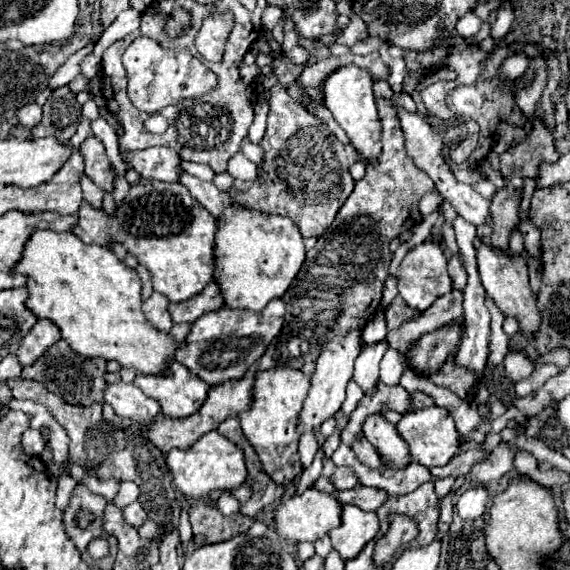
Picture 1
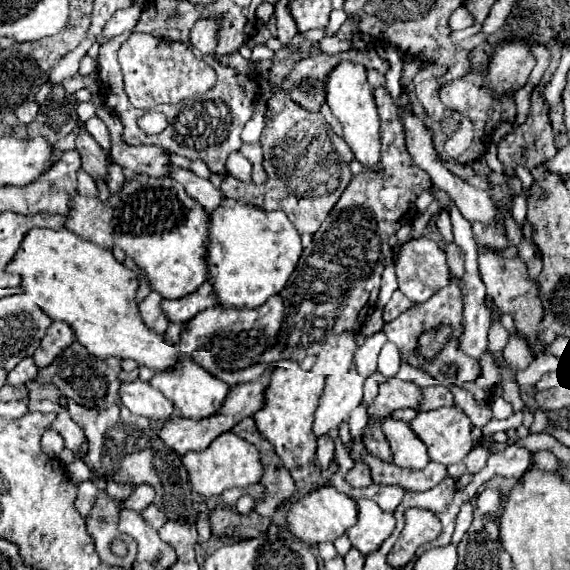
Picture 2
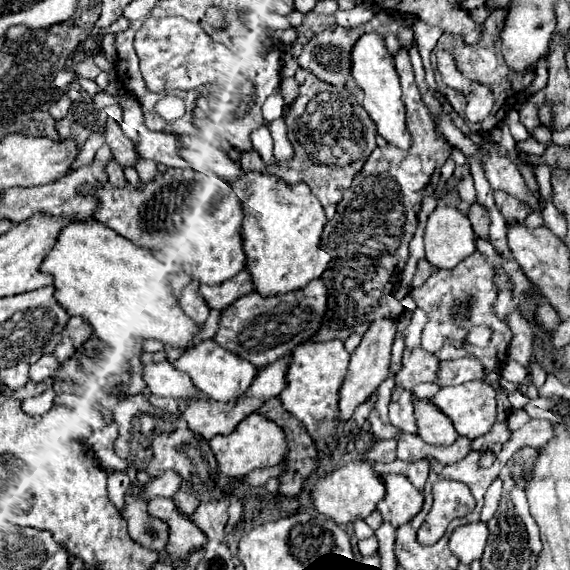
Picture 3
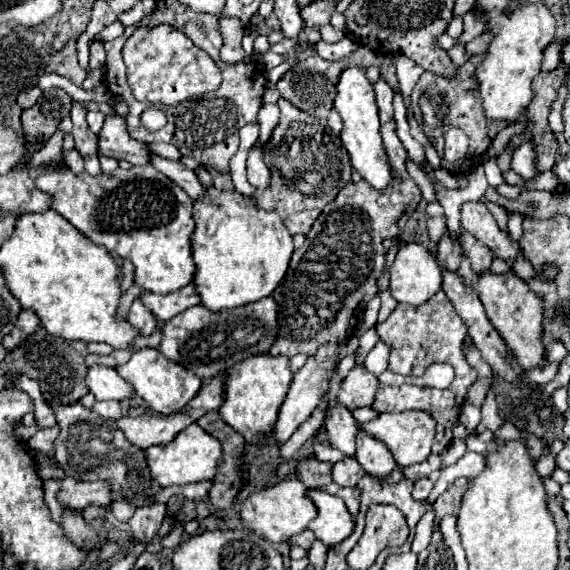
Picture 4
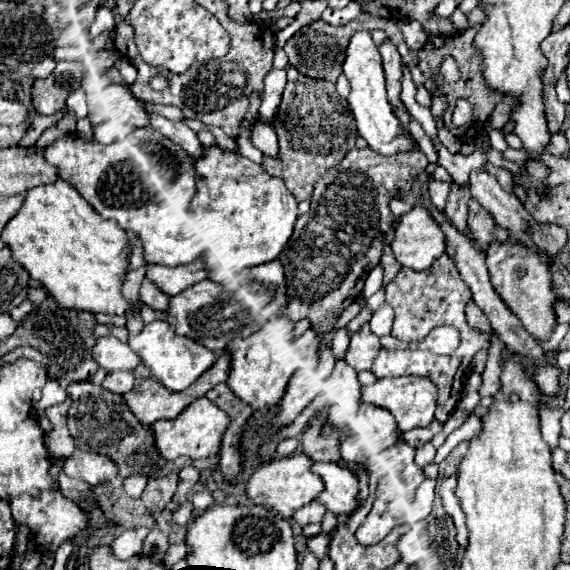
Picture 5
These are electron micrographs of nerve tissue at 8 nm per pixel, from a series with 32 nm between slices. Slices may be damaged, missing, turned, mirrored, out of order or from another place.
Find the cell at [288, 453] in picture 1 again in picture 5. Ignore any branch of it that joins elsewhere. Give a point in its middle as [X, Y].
[260, 367]

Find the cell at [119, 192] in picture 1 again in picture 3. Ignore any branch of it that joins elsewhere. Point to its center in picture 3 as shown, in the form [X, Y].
[147, 169]

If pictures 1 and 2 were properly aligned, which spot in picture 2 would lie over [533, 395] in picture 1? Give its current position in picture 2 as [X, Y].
[550, 392]

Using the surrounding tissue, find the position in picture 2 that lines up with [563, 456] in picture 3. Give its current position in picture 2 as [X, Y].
[534, 486]

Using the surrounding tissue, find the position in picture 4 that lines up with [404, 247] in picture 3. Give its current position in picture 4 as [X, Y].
[370, 281]

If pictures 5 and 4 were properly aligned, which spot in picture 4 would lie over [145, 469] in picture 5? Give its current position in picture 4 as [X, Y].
[136, 496]

